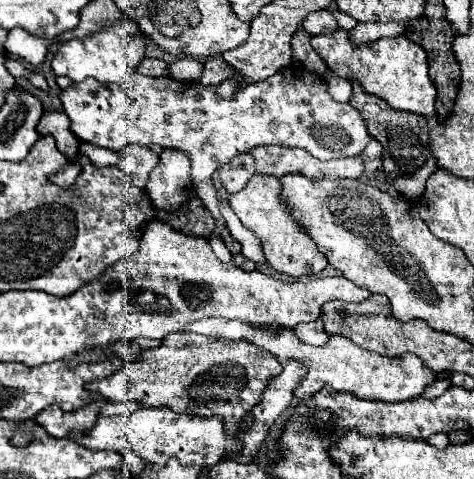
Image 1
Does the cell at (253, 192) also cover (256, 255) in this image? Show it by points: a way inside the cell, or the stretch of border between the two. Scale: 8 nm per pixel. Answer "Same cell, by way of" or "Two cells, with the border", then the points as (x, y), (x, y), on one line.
Two cells, with the border (225, 197), (229, 201), (232, 211), (242, 222), (242, 225), (251, 229), (260, 238), (267, 263)

